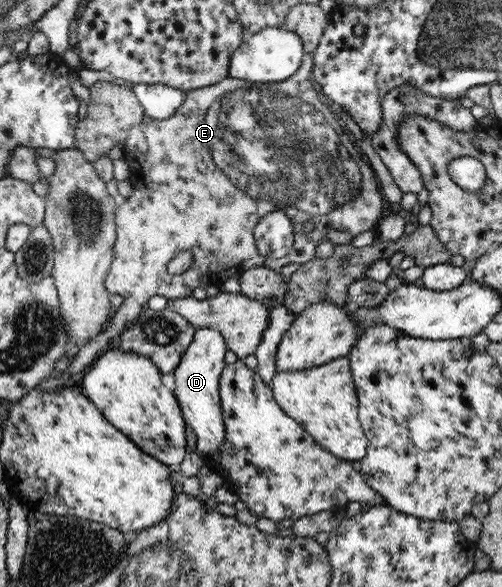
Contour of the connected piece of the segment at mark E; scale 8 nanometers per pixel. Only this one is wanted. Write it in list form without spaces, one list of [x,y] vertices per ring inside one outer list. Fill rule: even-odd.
[[[311,53],[304,55],[302,65],[298,68],[298,71],[294,75],[290,76],[284,83],[260,83],[260,82],[246,82],[240,79],[232,78],[230,76],[224,78],[222,81],[198,89],[190,89],[186,91],[186,99],[184,103],[180,105],[180,109],[168,117],[168,119],[152,119],[152,117],[144,116],[138,125],[132,126],[128,135],[126,136],[124,145],[123,158],[129,163],[130,182],[133,185],[133,193],[128,200],[124,200],[124,203],[116,208],[115,224],[117,229],[117,238],[113,250],[113,259],[111,267],[109,268],[108,276],[105,280],[105,287],[109,294],[120,295],[124,298],[121,306],[114,309],[112,314],[112,321],[108,323],[104,332],[96,337],[90,339],[90,343],[83,345],[78,353],[74,356],[74,360],[66,367],[61,375],[69,377],[70,382],[73,382],[74,376],[79,375],[83,369],[88,368],[90,363],[94,361],[94,357],[98,355],[100,351],[107,350],[112,346],[117,337],[124,333],[132,323],[143,313],[147,307],[148,299],[159,295],[166,299],[180,299],[186,298],[192,295],[192,292],[196,288],[208,288],[211,286],[222,287],[231,277],[240,276],[248,269],[256,268],[257,266],[265,266],[274,271],[280,271],[283,266],[288,264],[302,265],[315,258],[316,249],[318,249],[318,243],[322,241],[330,241],[330,243],[336,243],[337,245],[350,244],[351,241],[360,233],[364,231],[372,230],[380,215],[383,215],[384,201],[380,189],[376,184],[374,178],[375,172],[371,167],[371,164],[362,160],[362,149],[357,144],[354,133],[350,133],[350,129],[346,127],[346,123],[340,118],[339,111],[336,111],[331,105],[324,103],[320,100],[320,93],[314,88],[312,69],[314,69],[314,56]],[[282,209],[285,211],[288,219],[292,221],[292,227],[294,227],[294,245],[290,250],[290,253],[286,257],[281,259],[270,261],[263,257],[258,252],[256,242],[254,239],[254,230],[256,224],[268,213]],[[306,221],[312,221],[314,228],[310,233],[304,232],[304,223]],[[182,250],[192,251],[192,266],[188,271],[183,272],[182,275],[170,275],[167,271],[168,263],[172,261],[172,258]]]

